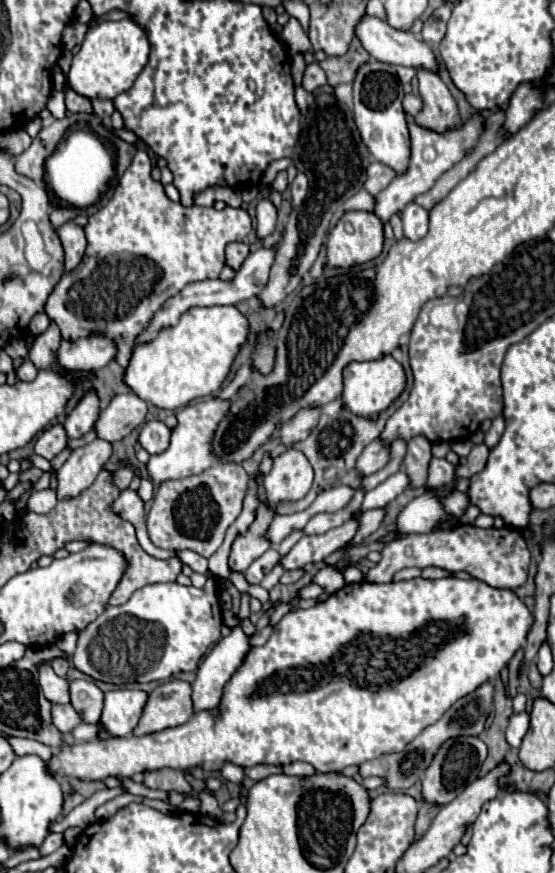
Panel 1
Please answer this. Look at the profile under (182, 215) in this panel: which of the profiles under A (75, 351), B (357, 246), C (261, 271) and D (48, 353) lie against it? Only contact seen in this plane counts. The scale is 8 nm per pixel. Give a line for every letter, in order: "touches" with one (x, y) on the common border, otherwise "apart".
A: touches (88, 335)
B: apart
C: touches (171, 297)
D: touches (58, 327)

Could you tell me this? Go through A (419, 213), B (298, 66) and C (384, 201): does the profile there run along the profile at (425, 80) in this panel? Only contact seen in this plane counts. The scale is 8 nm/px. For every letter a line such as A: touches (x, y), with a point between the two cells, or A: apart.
A: apart
B: apart
C: touches (432, 130)

